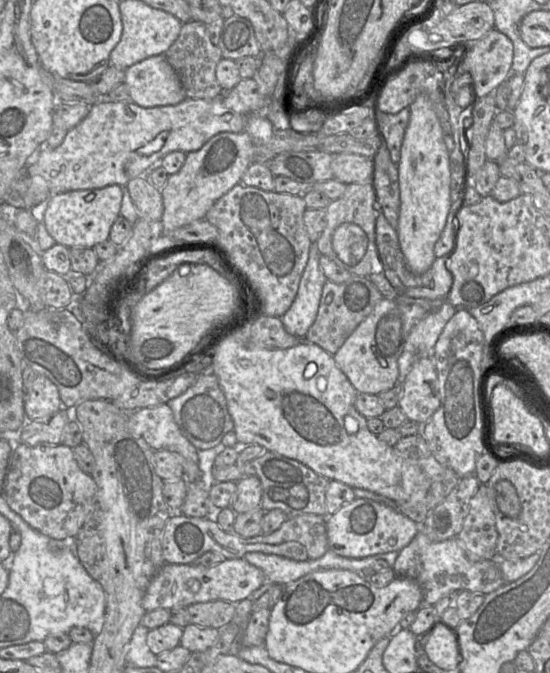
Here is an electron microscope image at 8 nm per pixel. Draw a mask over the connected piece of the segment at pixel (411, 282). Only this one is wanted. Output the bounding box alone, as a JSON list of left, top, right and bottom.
[376,212,453,301]

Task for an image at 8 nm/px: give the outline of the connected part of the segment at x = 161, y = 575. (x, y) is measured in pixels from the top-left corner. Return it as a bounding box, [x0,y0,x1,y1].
[142,558,266,612]

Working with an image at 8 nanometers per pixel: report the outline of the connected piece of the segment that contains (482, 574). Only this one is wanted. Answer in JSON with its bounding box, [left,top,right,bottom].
[393,531,505,606]

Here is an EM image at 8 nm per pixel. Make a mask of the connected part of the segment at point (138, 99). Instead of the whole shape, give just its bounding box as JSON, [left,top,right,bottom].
[123,55,187,108]

